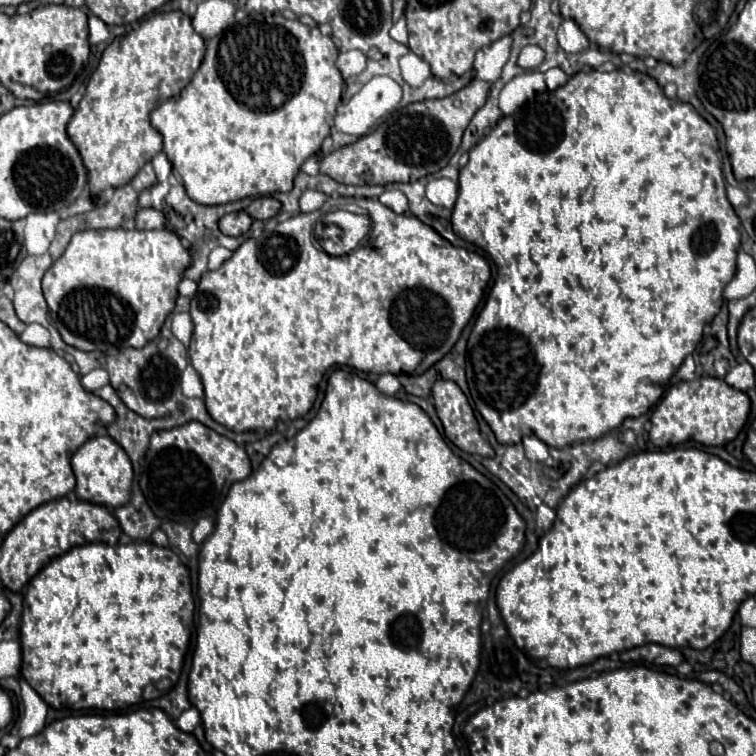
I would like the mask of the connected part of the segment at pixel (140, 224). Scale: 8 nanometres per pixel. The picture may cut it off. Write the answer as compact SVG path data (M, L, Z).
M140 208L136 212L136 218L134 218L138 230L152 230L152 228L164 228L166 224L166 218L162 212L154 210L154 208Z

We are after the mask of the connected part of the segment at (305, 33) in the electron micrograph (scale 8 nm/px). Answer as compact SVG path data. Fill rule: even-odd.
M274 12L270 16L270 24L266 24L264 14L244 16L234 26L230 26L226 32L218 34L216 38L210 38L206 42L206 46L208 46L208 50L206 50L206 56L202 60L202 66L198 68L198 72L194 74L190 84L178 96L162 102L150 114L152 126L164 138L164 148L162 150L166 152L174 170L180 174L180 178L184 182L184 188L186 188L186 194L194 202L200 202L200 204L226 204L226 202L234 202L234 200L242 200L242 198L250 198L250 196L254 198L254 196L268 196L268 194L274 194L274 192L288 192L292 188L292 180L294 180L298 168L302 166L302 162L320 150L322 140L330 134L330 128L334 124L336 106L338 106L342 90L344 90L344 80L340 76L340 70L336 68L338 48L334 46L330 36L326 36L318 30L318 26L306 26L296 18L286 20L278 12Z

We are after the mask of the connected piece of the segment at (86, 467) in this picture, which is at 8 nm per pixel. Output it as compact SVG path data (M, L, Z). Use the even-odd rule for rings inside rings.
M94 436L88 442L84 442L72 456L72 470L76 478L74 492L80 500L92 502L92 504L102 504L102 506L122 506L130 500L130 488L134 476L130 458L126 450L118 444L112 442L108 436Z

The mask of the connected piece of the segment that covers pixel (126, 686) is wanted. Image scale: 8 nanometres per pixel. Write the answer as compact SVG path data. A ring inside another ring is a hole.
M132 542L132 544L116 544L116 546L108 546L108 544L76 546L68 552L64 552L62 556L50 560L26 586L22 626L20 626L22 676L40 694L40 698L52 708L68 706L70 710L94 708L94 710L100 710L100 712L112 712L112 710L122 710L126 706L134 706L134 704L142 702L142 698L146 698L146 694L150 694L150 698L160 696L160 690L156 686L162 680L168 686L178 680L182 660L184 660L188 640L190 640L192 618L194 618L194 598L192 598L192 588L190 588L190 572L172 548L154 546L152 542Z

